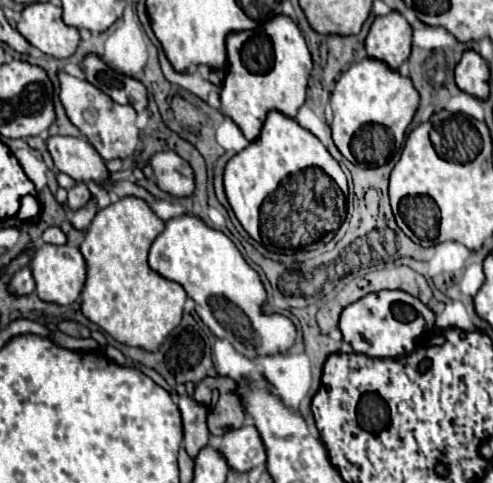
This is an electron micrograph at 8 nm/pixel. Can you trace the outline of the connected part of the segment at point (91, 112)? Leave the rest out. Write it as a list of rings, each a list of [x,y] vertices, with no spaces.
[[[60,71],[60,101],[64,103],[64,109],[70,117],[70,121],[86,135],[86,139],[92,143],[92,147],[102,153],[104,161],[112,159],[128,159],[134,155],[138,141],[140,141],[140,131],[136,127],[136,111],[130,105],[120,105],[112,101],[106,93],[96,89],[94,85],[80,81],[64,71]]]

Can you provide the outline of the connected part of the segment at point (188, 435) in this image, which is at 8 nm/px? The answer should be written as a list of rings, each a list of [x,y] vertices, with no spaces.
[[[182,395],[178,397],[178,407],[184,421],[184,447],[188,455],[194,459],[202,447],[206,447],[210,439],[210,431],[206,425],[208,409],[204,403],[198,403],[194,397]]]

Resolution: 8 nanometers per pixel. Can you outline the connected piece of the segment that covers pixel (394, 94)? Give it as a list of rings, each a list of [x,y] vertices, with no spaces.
[[[364,57],[362,61],[352,63],[348,71],[344,71],[336,81],[330,97],[330,127],[336,147],[348,161],[360,167],[384,165],[402,145],[418,103],[420,95],[410,77],[402,77],[396,69],[390,69],[386,63],[372,57]]]

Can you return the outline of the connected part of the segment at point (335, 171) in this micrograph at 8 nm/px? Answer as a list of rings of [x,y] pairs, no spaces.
[[[270,111],[260,135],[246,149],[236,153],[224,170],[224,190],[230,207],[252,239],[260,239],[260,205],[264,207],[268,199],[266,191],[274,191],[286,175],[296,175],[306,167],[320,167],[336,181],[342,193],[348,193],[346,175],[342,173],[338,161],[328,153],[328,149],[308,129],[300,127],[296,119],[280,111]]]

